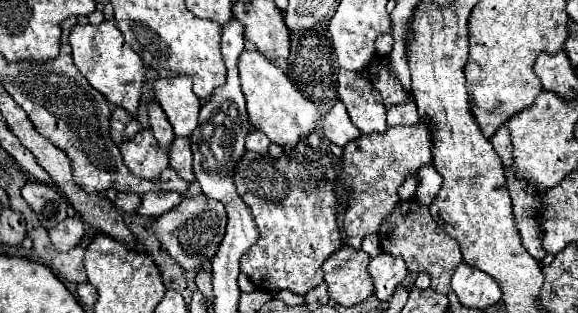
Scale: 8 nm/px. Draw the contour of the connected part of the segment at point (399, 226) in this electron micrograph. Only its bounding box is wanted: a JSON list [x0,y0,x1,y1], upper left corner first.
[378,199,462,295]

